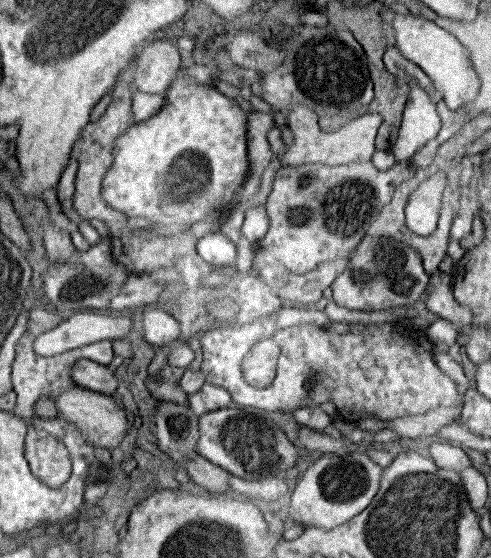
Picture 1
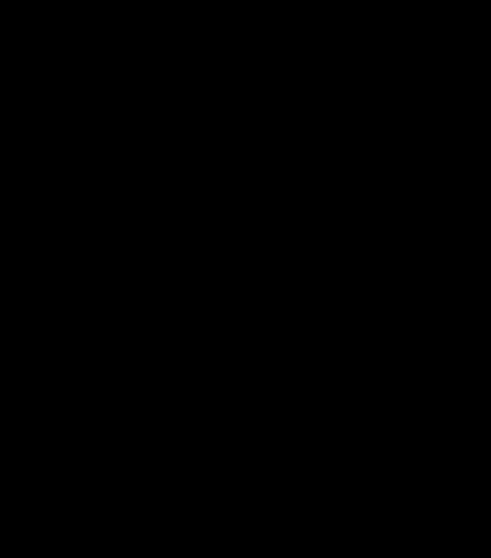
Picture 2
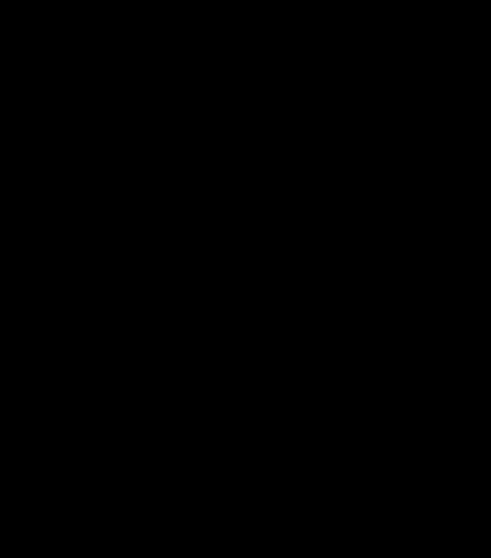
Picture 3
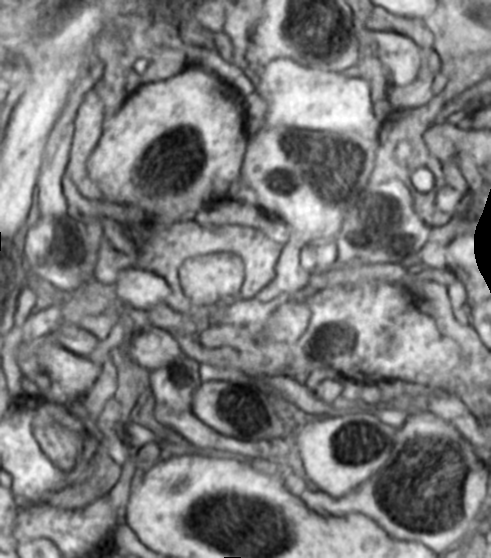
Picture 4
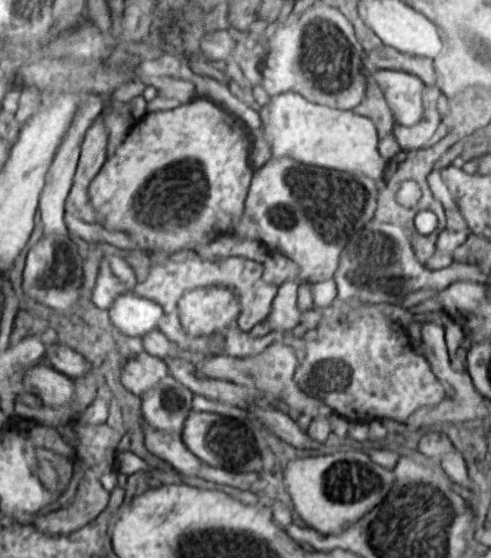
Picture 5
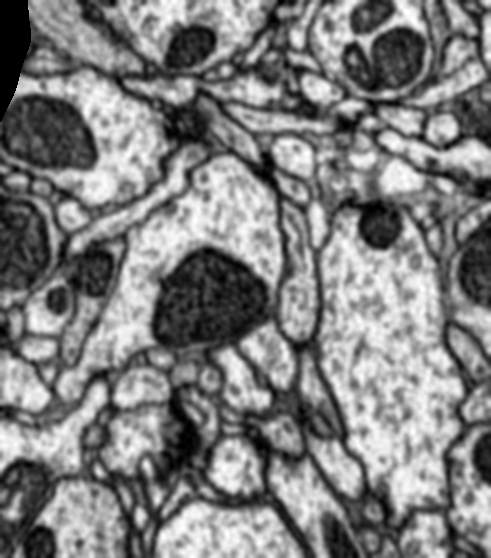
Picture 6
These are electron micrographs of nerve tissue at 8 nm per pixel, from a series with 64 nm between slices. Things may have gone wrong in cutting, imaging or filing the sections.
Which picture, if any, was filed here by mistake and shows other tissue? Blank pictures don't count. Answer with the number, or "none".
6

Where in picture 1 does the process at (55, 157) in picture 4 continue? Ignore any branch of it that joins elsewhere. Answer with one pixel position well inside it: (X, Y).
(60, 247)

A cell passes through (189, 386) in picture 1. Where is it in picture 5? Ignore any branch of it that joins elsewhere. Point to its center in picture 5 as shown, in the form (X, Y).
(273, 371)

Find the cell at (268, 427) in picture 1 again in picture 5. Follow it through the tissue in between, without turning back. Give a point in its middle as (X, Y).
(220, 442)

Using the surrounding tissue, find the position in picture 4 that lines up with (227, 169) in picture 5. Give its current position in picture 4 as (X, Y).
(222, 137)

